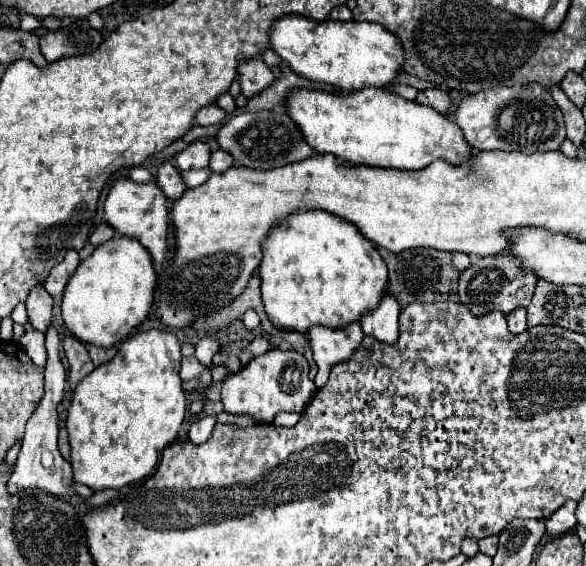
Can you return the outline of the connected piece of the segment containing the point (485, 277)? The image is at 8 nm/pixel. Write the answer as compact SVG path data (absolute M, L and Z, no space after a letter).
M506 252L496 254L496 256L486 256L486 258L474 256L470 270L464 270L460 274L458 296L460 296L460 302L474 316L484 316L484 314L494 312L494 310L500 310L506 316L516 308L528 306L528 302L534 294L534 288L536 288L536 280L538 278L534 278L534 274L522 272L520 262Z

